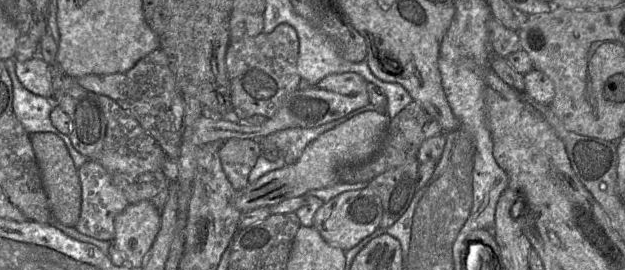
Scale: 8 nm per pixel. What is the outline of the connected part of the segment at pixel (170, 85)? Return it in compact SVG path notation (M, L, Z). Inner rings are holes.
M157 49L142 58L134 67L123 73L84 75L76 78L79 85L96 95L105 95L130 113L140 125L158 142L167 159L177 160L183 129L185 102L179 91L175 74L167 55Z

